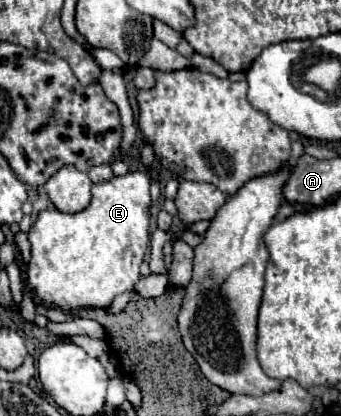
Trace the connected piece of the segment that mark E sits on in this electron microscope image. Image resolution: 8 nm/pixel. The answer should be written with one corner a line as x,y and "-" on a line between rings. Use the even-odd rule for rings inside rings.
132,171
124,177
98,183
92,189
90,205
74,215
60,213
58,209
42,211
28,233
28,241
28,285
44,303
62,313
72,313
74,309
108,309
116,295
136,285
140,263
150,247
150,177
146,173

